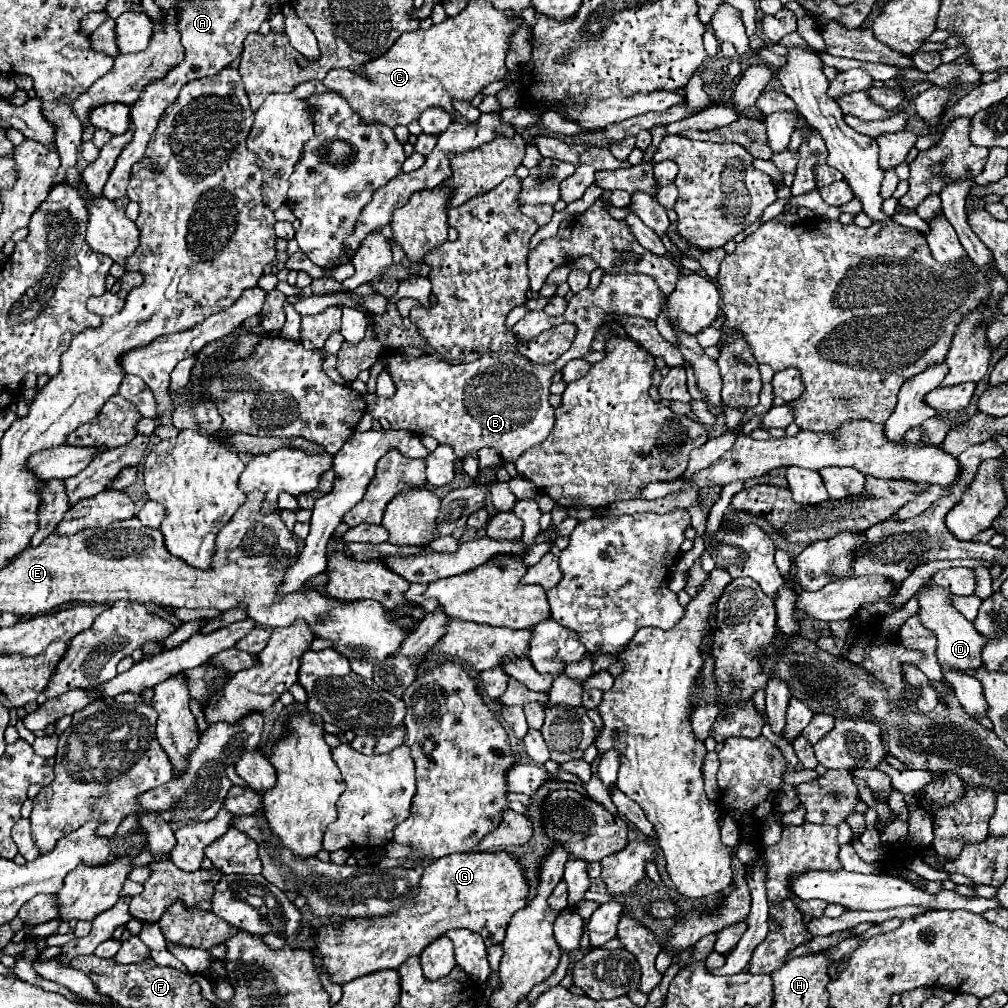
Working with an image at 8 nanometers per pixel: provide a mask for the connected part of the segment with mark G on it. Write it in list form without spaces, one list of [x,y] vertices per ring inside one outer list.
[[[505,850],[453,854],[423,868],[419,896],[401,906],[399,912],[325,924],[317,932],[315,944],[331,980],[345,984],[383,968],[399,968],[405,958],[419,956],[427,944],[451,928],[479,932],[487,948],[501,944],[511,916],[525,904],[529,904],[529,884],[519,856]]]

